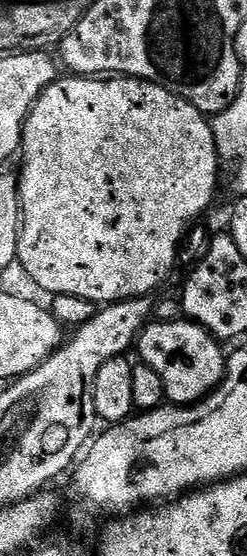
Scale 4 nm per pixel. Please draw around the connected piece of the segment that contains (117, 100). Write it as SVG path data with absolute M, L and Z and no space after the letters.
M61 77L56 83L52 83L36 101L33 102L33 108L29 110L29 115L25 119L25 128L21 131L21 150L19 160L21 159L21 171L19 170L19 186L21 188L21 236L17 242L17 263L19 267L29 274L29 279L37 287L49 291L50 296L55 295L74 295L89 299L92 303L98 305L108 305L119 303L123 299L140 299L142 297L152 296L153 290L168 277L173 271L173 262L177 259L177 250L181 247L181 238L185 235L185 230L208 209L213 203L213 198L217 195L217 167L219 168L219 156L213 128L210 120L195 105L188 103L183 97L179 97L173 91L166 87L160 87L157 83L147 83L143 79L130 79L128 77Z

